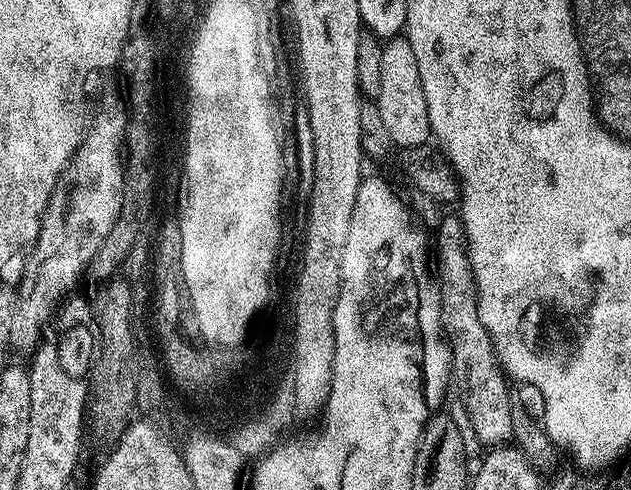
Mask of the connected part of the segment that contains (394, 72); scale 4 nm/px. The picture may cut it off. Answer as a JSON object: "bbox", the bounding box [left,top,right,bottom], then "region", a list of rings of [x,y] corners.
{"bbox":[375,38,431,148],"region":[[[390,38],[383,45],[383,80],[375,95],[380,119],[387,128],[392,145],[397,148],[424,146],[431,138],[431,120],[427,120],[427,96],[423,96],[423,80],[419,80],[419,64],[408,38]]]}

